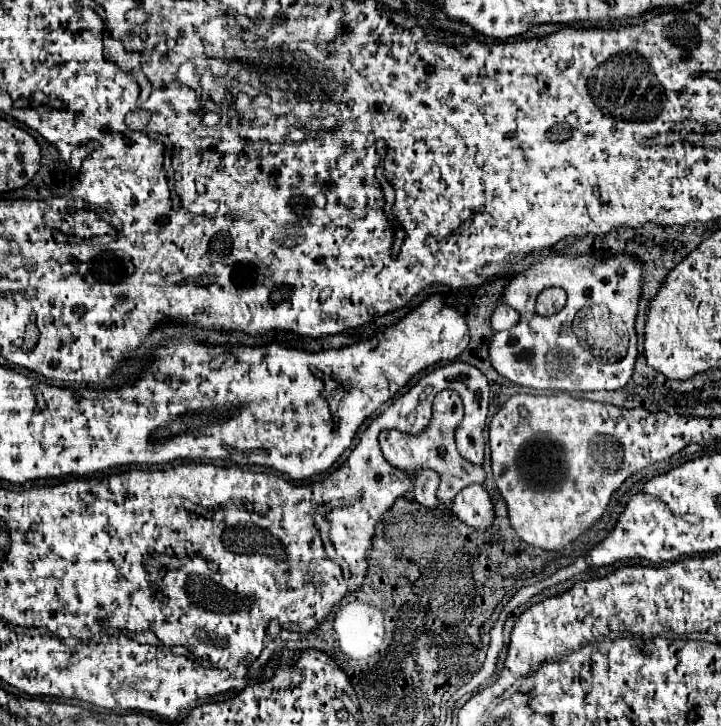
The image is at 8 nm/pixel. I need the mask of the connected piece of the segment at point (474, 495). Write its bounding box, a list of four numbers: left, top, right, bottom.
[453,484,493,528]

